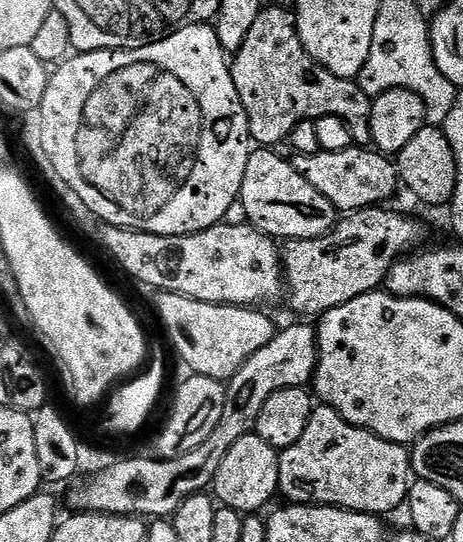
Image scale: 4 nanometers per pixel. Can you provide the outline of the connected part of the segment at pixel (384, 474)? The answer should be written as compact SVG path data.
M325 405L315 406L304 437L300 437L296 445L285 448L278 457L278 490L294 505L343 507L345 511L386 517L389 511L405 504L411 482L410 451L403 444L389 443L363 427L352 425L339 411Z

